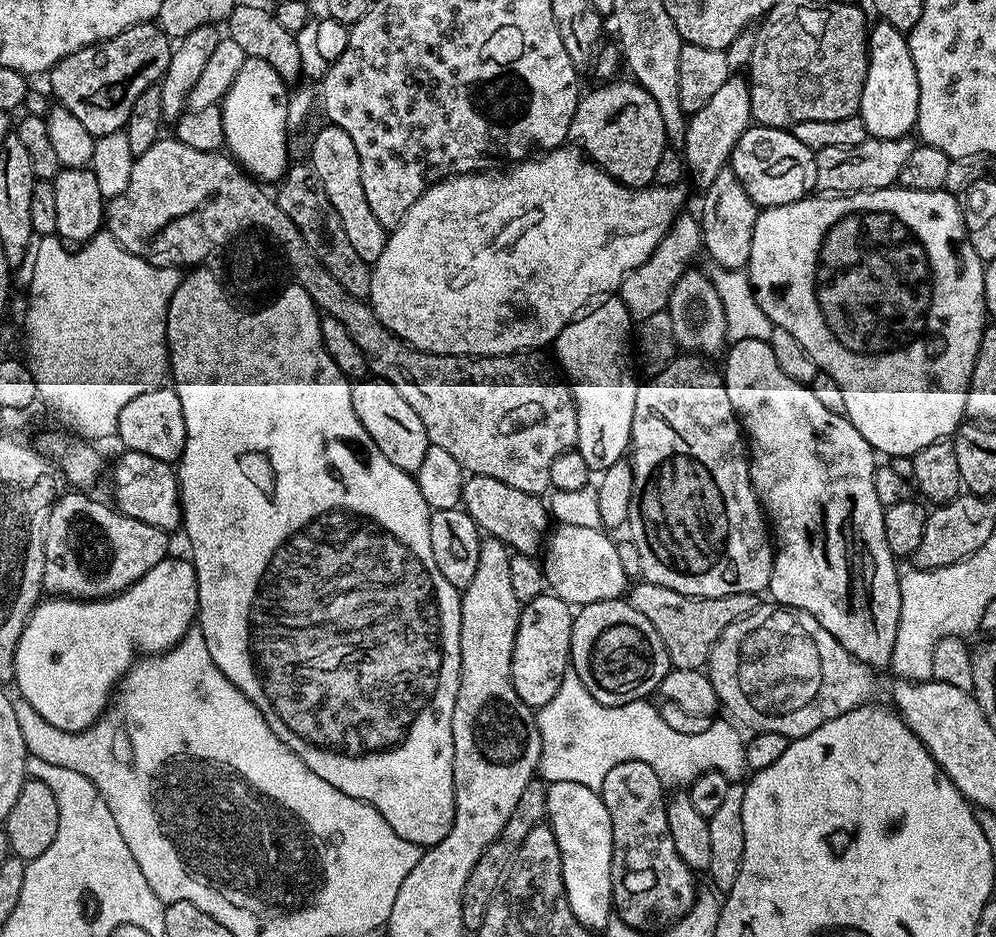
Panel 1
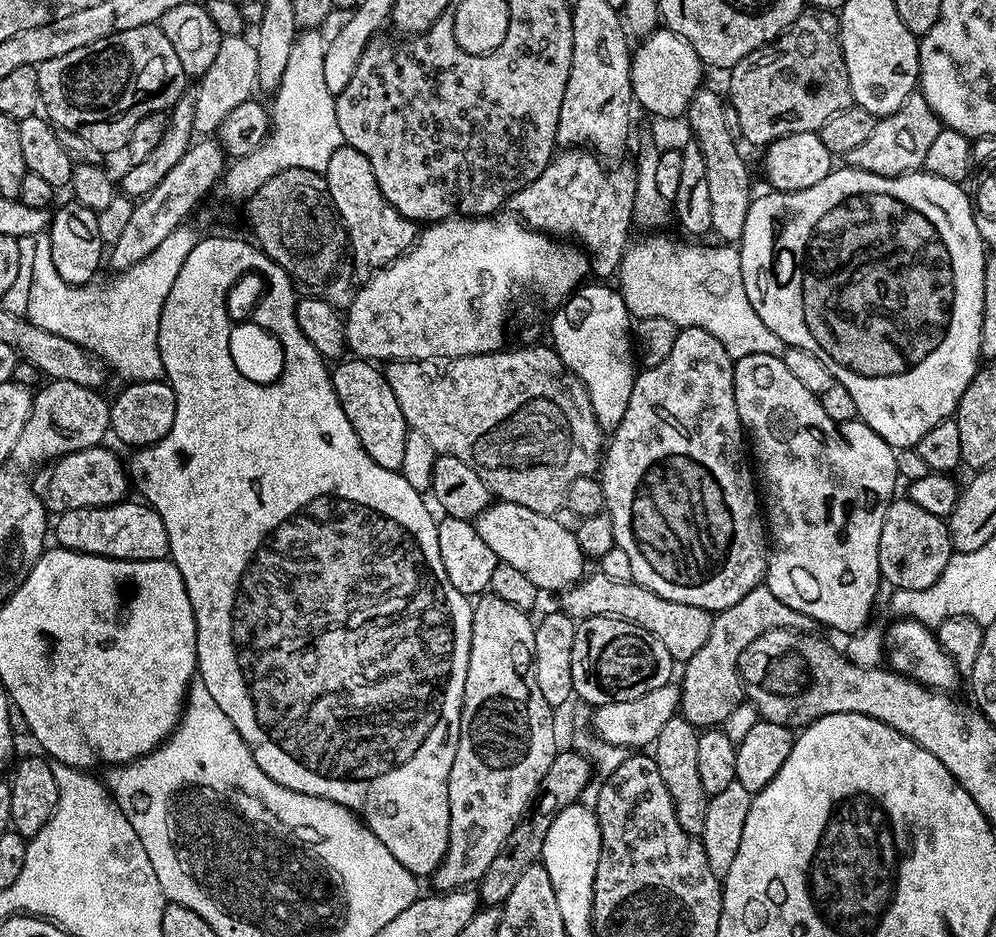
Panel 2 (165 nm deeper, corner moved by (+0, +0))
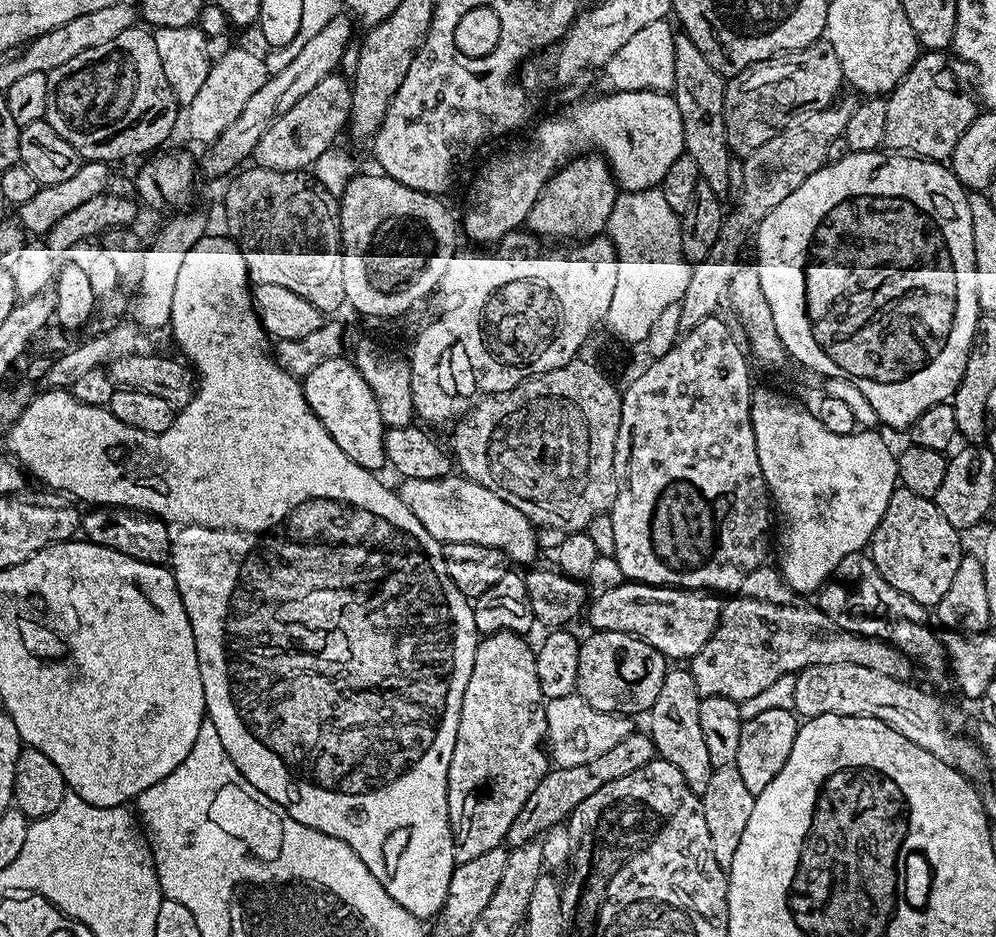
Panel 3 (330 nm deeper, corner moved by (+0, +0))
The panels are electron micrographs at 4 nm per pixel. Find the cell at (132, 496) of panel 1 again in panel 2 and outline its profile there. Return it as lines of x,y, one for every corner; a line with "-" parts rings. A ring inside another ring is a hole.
105,446
83,448
60,457
47,469
48,477
42,487
44,507
49,513
59,514
66,510
82,510
83,508
105,508
111,504
119,504
130,492
130,477
126,471
125,461
119,460

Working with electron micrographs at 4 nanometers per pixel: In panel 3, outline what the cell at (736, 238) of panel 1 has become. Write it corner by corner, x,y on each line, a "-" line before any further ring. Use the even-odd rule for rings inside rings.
683,34
674,35
674,99
682,114
684,150
698,165
703,184
721,198
729,195
730,149
724,125
724,86
726,80
702,58
702,50

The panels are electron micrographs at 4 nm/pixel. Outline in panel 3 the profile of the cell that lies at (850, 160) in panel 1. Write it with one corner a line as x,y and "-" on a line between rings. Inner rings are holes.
921,51
914,66
887,97
884,148
896,154
919,156
922,160
944,162
962,138
962,130
974,122
978,100
956,81
944,52

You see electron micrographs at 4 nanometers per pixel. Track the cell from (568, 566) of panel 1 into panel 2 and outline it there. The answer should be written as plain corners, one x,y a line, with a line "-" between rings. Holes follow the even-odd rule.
496,502
476,517
474,523
478,534
482,534
482,542
494,550
497,561
515,566
541,593
559,594
586,575
586,557
576,533
558,526
555,516
543,516
526,506

